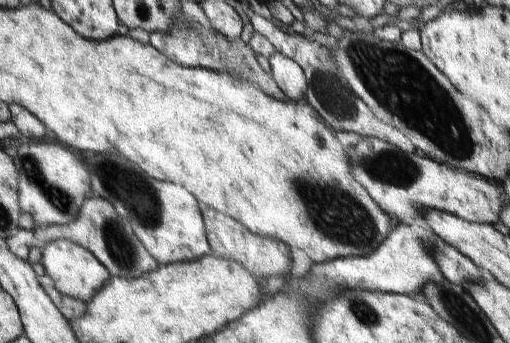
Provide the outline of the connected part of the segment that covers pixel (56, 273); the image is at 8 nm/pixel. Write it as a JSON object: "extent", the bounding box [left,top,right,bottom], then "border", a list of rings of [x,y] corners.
{"extent":[39,239,109,303],"border":[[[57,239],[47,243],[41,249],[41,261],[39,261],[45,269],[45,275],[53,281],[53,287],[67,297],[75,297],[83,303],[87,303],[91,297],[95,297],[95,293],[99,293],[99,289],[103,289],[103,285],[107,285],[109,279],[109,271],[103,267],[103,263],[99,263],[95,259],[95,255],[91,255],[85,247],[67,241],[67,239]]]}

